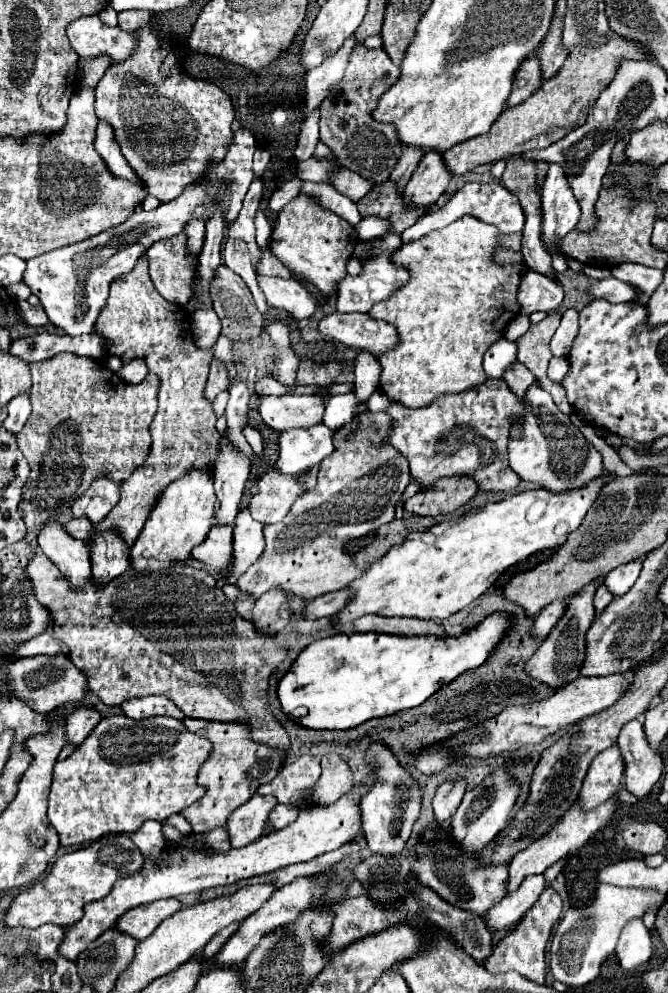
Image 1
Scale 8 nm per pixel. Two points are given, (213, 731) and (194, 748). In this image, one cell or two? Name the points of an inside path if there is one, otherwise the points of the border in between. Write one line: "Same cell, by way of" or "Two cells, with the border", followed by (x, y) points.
Two cells, with the border (204, 787), (197, 782), (197, 776), (200, 767), (205, 763), (210, 754), (212, 744), (206, 738), (189, 732), (183, 721)

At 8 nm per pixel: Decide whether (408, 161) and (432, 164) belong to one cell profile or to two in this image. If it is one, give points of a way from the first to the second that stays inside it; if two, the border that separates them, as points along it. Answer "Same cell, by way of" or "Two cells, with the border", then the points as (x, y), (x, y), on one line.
Two cells, with the border (402, 193), (413, 172), (417, 169), (423, 153)

